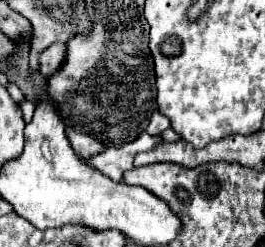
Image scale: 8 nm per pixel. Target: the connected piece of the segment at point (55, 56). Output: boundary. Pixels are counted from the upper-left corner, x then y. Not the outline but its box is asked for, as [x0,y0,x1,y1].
[41,43,67,79]

